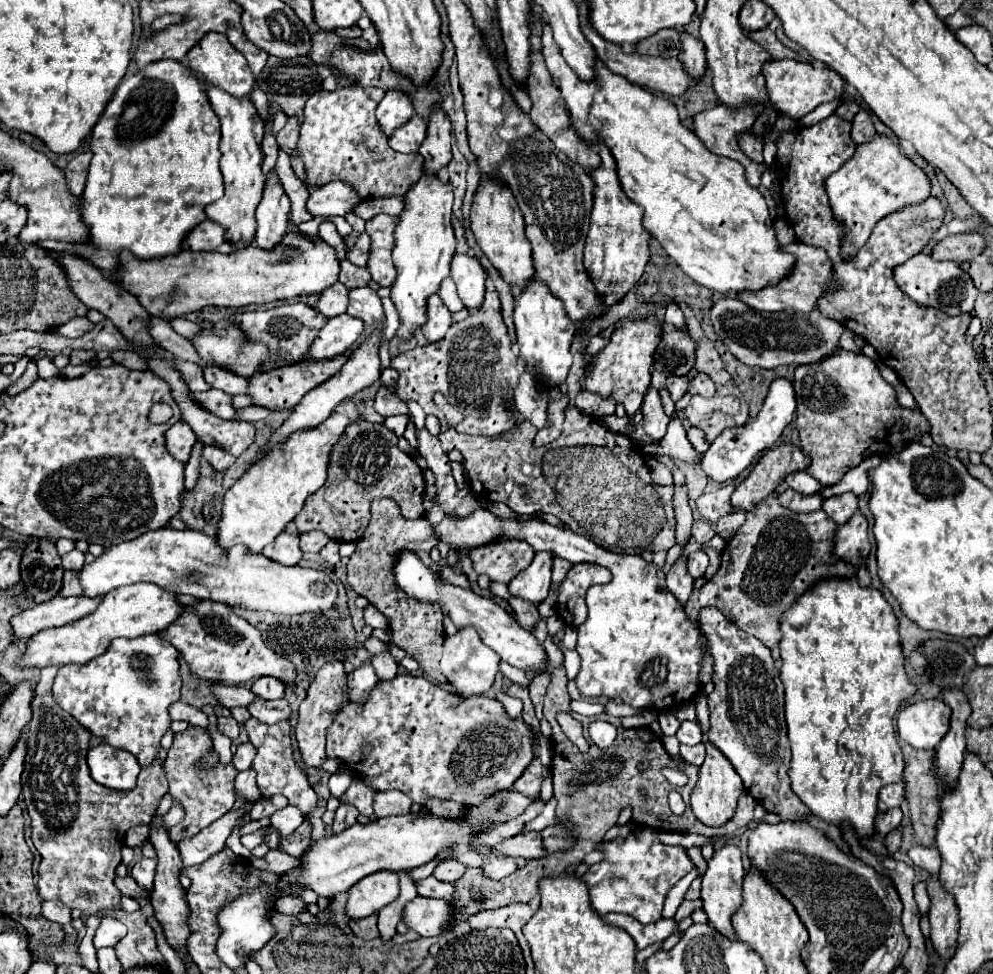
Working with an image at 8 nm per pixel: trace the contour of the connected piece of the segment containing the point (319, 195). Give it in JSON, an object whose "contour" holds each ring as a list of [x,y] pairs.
{"contour":[[[333,181],[327,185],[321,185],[317,189],[311,191],[309,201],[307,201],[307,209],[311,215],[341,215],[345,217],[347,213],[351,213],[363,199],[355,193],[355,189],[351,189],[351,185],[341,183],[341,181]]]}

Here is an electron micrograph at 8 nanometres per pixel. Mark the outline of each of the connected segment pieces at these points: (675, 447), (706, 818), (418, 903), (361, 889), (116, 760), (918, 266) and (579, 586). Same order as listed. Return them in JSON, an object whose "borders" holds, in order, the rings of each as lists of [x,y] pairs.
{"borders":[[[[687,393],[681,401],[675,403],[675,413],[671,417],[669,429],[667,429],[661,445],[653,445],[653,443],[645,443],[634,438],[631,439],[633,445],[637,447],[641,454],[671,455],[671,457],[679,457],[687,465],[697,465],[701,461],[701,455],[687,441],[687,435],[685,435],[685,429],[681,425],[681,419],[677,417],[677,411],[679,409],[685,409],[687,403],[689,403],[689,399],[691,399],[691,395]]],[[[705,743],[705,749],[707,749],[707,755],[703,765],[699,767],[699,781],[691,793],[691,809],[701,823],[715,827],[715,825],[727,823],[733,817],[737,809],[737,799],[743,793],[743,783],[739,781],[739,775],[735,773],[735,769],[731,769],[731,763],[727,761],[727,757],[723,757],[723,753],[715,749],[715,745]]],[[[415,897],[409,901],[401,913],[401,921],[423,937],[435,937],[451,921],[451,905],[445,899],[425,899]]],[[[379,871],[363,881],[355,883],[349,889],[349,899],[345,905],[345,913],[349,919],[365,919],[371,913],[377,913],[381,907],[389,905],[399,897],[399,879],[395,873]]],[[[99,743],[87,751],[87,765],[97,783],[117,791],[133,789],[141,771],[135,755],[107,743]]],[[[919,253],[905,261],[903,265],[895,267],[895,281],[903,293],[907,293],[913,301],[919,305],[935,307],[941,309],[947,315],[961,315],[961,313],[971,313],[975,299],[977,299],[977,289],[971,281],[971,277],[961,269],[959,263],[955,261],[935,261],[931,255]]],[[[593,563],[571,565],[567,577],[561,583],[557,615],[571,627],[579,627],[587,619],[585,593],[591,585],[603,585],[611,581],[611,573],[605,567]]]]}

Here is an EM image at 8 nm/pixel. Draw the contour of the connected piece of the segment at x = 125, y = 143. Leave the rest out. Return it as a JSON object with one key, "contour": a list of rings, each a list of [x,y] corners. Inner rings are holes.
{"contour":[[[163,59],[137,69],[133,75],[119,83],[99,123],[93,127],[89,141],[93,161],[89,167],[81,205],[83,221],[89,225],[89,243],[71,245],[59,241],[39,241],[35,245],[71,249],[107,275],[117,271],[121,249],[129,249],[141,259],[165,257],[181,251],[183,237],[207,217],[205,207],[223,197],[219,139],[219,117],[211,109],[209,97],[199,77],[189,67],[175,59]]]}

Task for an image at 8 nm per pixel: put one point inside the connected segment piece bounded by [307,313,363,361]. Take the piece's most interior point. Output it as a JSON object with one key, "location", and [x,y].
{"location":[341,332]}

